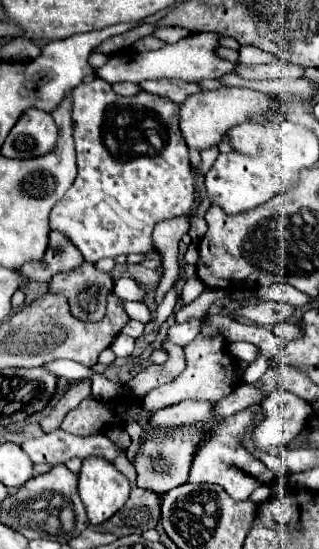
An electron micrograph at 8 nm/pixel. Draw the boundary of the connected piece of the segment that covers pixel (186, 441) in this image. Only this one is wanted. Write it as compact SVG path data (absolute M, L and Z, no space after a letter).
M204 430L186 432L186 436L176 438L148 438L140 444L140 450L136 454L136 472L138 472L138 486L144 490L152 490L156 494L166 494L170 488L176 488L184 482L188 482L188 468L192 452L196 450L198 440L202 440Z

